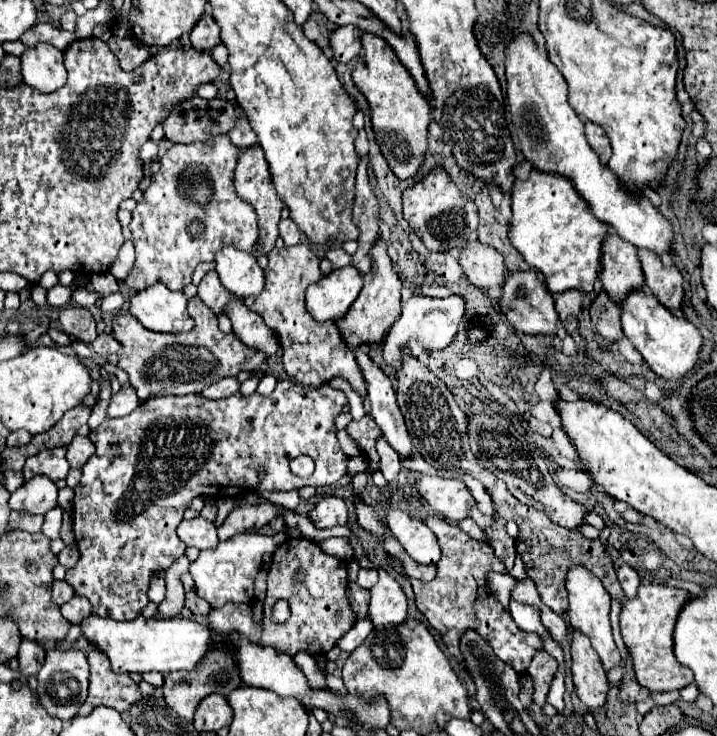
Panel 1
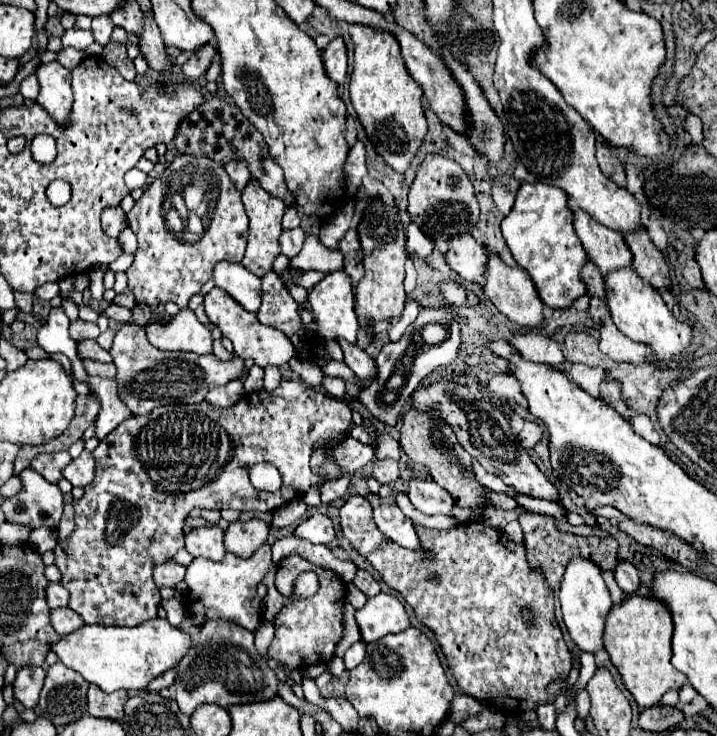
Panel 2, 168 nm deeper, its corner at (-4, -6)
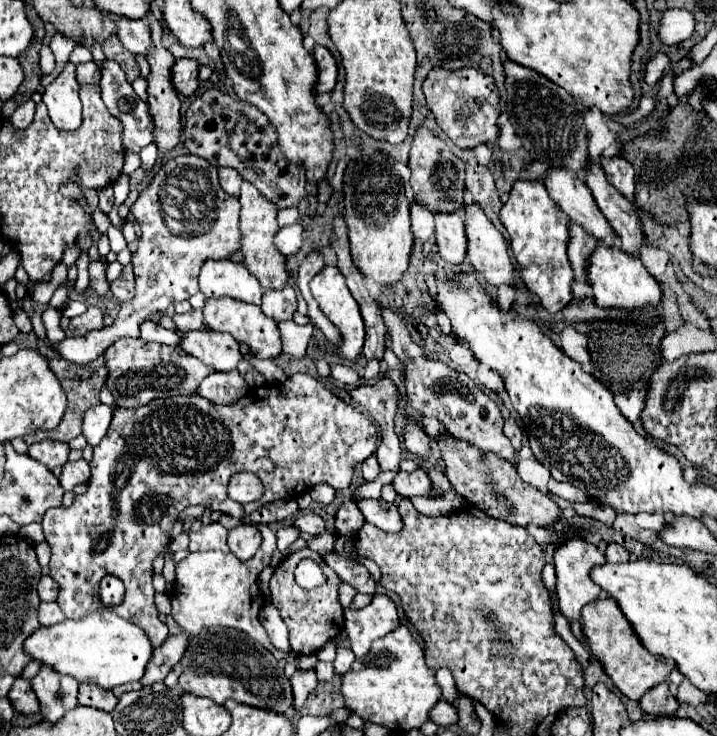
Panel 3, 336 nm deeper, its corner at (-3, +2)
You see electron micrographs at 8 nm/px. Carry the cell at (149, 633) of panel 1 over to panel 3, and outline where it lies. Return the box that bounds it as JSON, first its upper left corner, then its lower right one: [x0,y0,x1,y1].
[27,575,153,689]

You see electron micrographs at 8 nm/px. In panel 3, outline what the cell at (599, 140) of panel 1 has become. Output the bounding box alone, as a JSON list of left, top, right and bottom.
[599,155,635,201]

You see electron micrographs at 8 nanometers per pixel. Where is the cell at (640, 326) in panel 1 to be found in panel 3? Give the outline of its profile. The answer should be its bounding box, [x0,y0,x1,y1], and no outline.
[589,245,661,311]

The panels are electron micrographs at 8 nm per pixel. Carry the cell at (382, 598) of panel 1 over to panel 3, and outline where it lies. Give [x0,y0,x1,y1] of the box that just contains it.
[345,593,399,657]

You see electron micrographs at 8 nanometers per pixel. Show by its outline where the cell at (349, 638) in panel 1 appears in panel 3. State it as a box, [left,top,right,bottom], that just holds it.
[333,647,355,675]

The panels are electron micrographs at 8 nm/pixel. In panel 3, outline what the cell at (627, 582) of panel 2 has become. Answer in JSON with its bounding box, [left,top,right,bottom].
[605,543,629,563]

